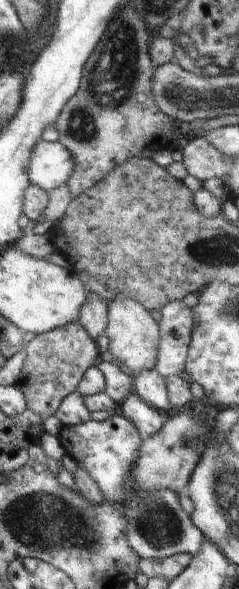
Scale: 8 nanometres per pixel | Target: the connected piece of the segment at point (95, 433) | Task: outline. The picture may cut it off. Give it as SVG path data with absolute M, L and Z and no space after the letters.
M119 413L105 421L85 421L73 426L64 426L58 435L60 445L65 452L88 471L96 481L105 501L116 503L126 517L126 539L130 549L141 559L163 561L164 558L187 553L194 557L202 549L207 539L192 523L189 514L180 506L179 497L172 491L150 491L150 489L132 489L128 483L141 455L142 437L132 421Z

